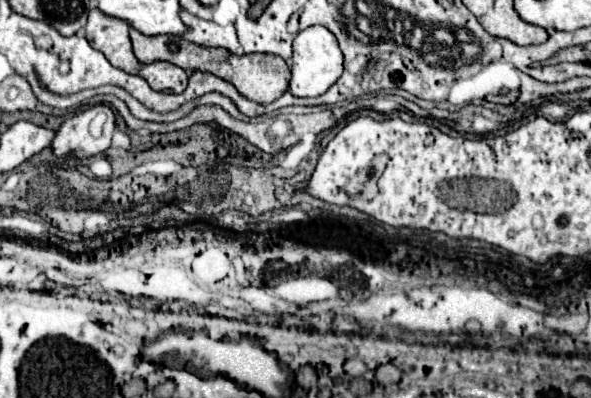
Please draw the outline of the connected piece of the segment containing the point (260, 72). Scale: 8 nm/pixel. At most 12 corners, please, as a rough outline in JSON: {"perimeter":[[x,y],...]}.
{"perimeter":[[131,29],[141,63],[167,61],[227,79],[243,97],[271,103],[289,87],[279,55],[233,55],[177,35]]}

